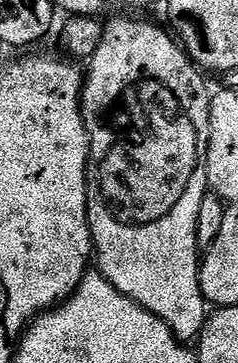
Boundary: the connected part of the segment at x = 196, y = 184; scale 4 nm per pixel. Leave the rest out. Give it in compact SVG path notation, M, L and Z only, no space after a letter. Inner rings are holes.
M113 19L110 23L106 22L98 48L87 60L87 66L89 66L89 72L86 70L83 75L80 106L81 120L85 123L85 133L89 138L89 164L85 166L85 197L89 238L93 240L96 270L116 291L123 293L131 301L135 301L140 307L149 311L156 319L166 323L174 338L182 344L192 344L201 334L207 318L207 304L205 298L201 296L197 245L199 205L207 194L207 180L203 174L203 128L209 122L211 91L205 88L206 76L185 54L176 38L166 30L160 31L153 24L140 23L137 19Z

